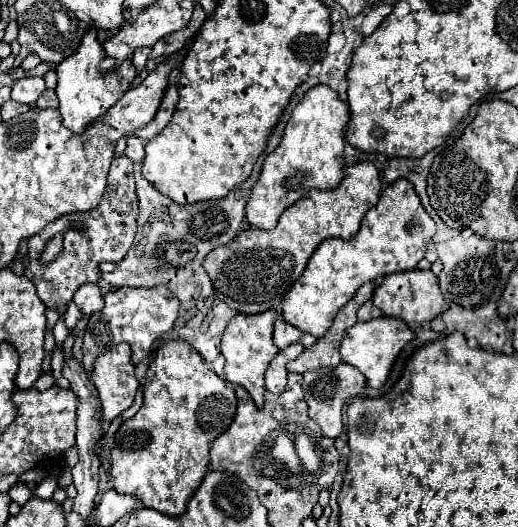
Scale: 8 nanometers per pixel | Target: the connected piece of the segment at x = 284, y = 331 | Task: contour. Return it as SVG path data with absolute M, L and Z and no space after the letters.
M279 317L279 319L275 321L273 343L275 343L279 349L287 349L287 347L293 345L293 343L303 343L303 345L305 345L305 339L307 339L307 335L305 335L303 331L295 329L293 325L285 323L283 317Z

